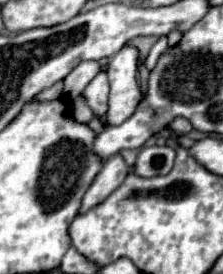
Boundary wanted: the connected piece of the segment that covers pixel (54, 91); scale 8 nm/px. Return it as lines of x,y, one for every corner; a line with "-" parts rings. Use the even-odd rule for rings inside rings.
57,81
57,85
45,89
45,93
37,93
35,101
53,101
53,99
59,99
61,97
61,91
63,91
63,83

